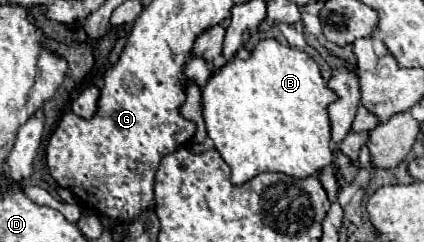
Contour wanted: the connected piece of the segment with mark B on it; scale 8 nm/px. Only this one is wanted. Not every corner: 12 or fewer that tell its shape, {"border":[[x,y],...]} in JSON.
{"border":[[268,38],[202,86],[232,184],[334,162],[336,94]]}

